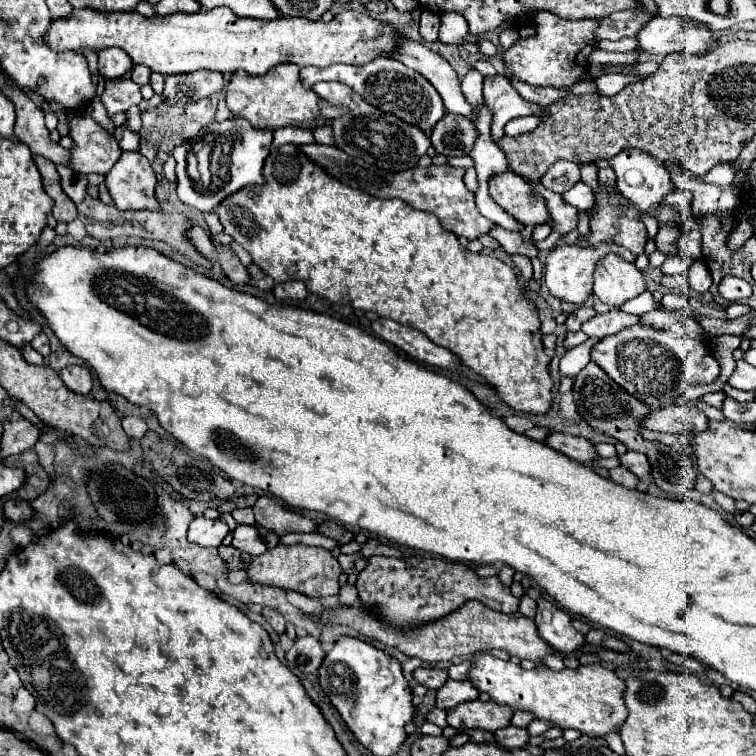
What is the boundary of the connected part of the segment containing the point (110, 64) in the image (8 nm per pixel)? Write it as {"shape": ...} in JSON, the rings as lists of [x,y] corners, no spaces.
{"shape":[[[106,48],[98,52],[98,70],[104,78],[120,78],[132,68],[132,60],[124,50]]]}

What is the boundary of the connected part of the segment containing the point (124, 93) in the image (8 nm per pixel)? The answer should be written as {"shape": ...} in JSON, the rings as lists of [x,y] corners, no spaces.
{"shape":[[[132,78],[106,80],[104,90],[106,90],[106,98],[100,98],[100,100],[110,116],[118,112],[128,112],[130,106],[138,106],[142,102],[140,86]]]}

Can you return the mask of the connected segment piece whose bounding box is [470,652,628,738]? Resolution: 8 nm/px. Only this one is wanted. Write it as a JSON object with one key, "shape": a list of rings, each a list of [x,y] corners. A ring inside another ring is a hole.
{"shape":[[[482,652],[474,656],[470,680],[474,686],[478,686],[478,690],[488,692],[498,704],[510,706],[512,710],[532,712],[536,720],[546,720],[560,730],[574,728],[582,734],[604,738],[618,732],[628,716],[624,706],[624,680],[618,678],[612,668],[606,668],[600,662],[578,666],[574,670],[564,668],[562,672],[548,668],[524,670],[520,664],[504,662]]]}

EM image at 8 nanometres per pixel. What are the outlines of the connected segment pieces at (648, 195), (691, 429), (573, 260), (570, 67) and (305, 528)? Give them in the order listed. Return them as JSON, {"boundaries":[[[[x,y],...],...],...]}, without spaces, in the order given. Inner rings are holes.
{"boundaries":[[[[622,150],[610,160],[616,172],[616,184],[620,192],[642,212],[662,202],[662,198],[674,188],[664,162],[644,154],[644,150]]],[[[690,404],[684,406],[670,406],[670,408],[656,408],[652,410],[646,420],[642,420],[642,426],[656,432],[666,434],[694,434],[700,430],[706,430],[706,416],[698,410],[698,414],[690,416]],[[694,416],[694,422],[692,422]]],[[[604,242],[604,244],[596,246],[596,248],[582,248],[582,246],[576,246],[576,244],[574,246],[556,246],[548,254],[546,268],[544,268],[544,280],[546,280],[546,286],[548,286],[550,294],[556,296],[558,300],[564,300],[564,302],[582,304],[588,296],[592,296],[592,272],[594,272],[594,266],[602,258],[602,254],[608,254],[608,252],[616,252],[624,260],[630,260],[630,262],[636,260],[636,254],[630,254],[630,250],[626,250],[622,246],[616,246],[614,242]]],[[[552,12],[536,14],[536,36],[520,38],[512,48],[502,52],[504,64],[514,72],[514,76],[532,86],[554,86],[568,88],[588,68],[588,54],[596,48],[598,40],[594,38],[594,30],[598,20],[562,20]]],[[[260,496],[254,504],[254,516],[256,522],[264,528],[270,528],[278,536],[286,532],[316,532],[316,522],[312,522],[306,516],[300,516],[292,510],[282,508],[278,502],[274,502],[268,496]]]]}

